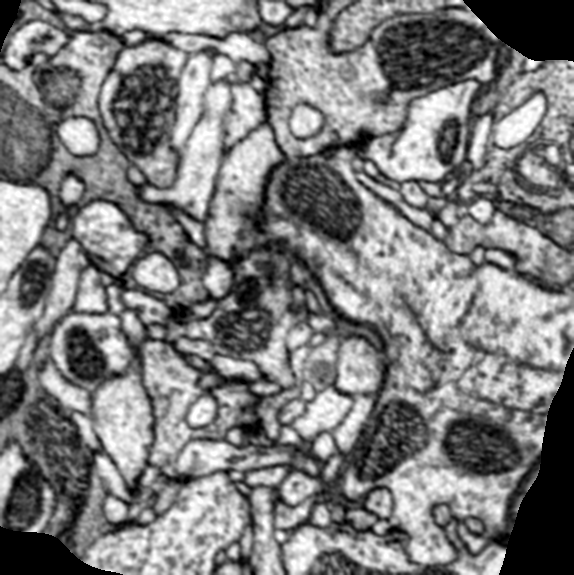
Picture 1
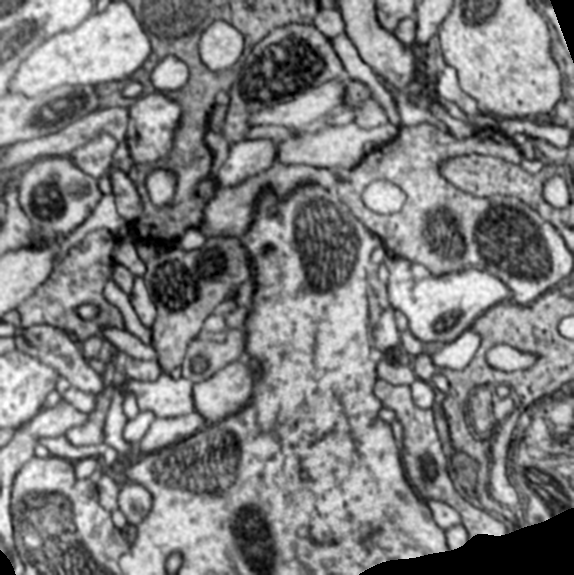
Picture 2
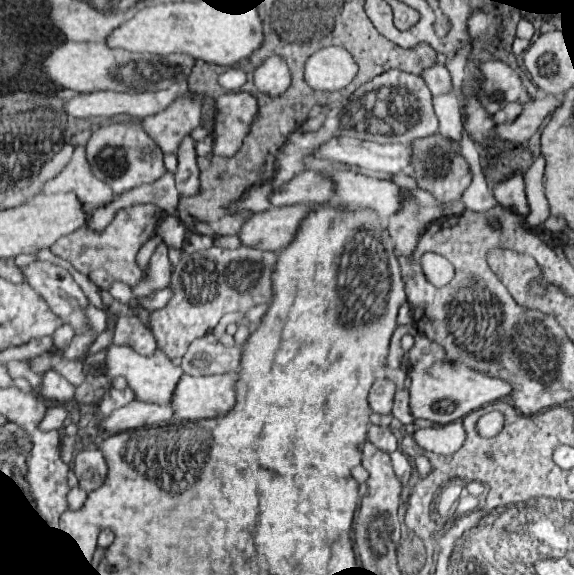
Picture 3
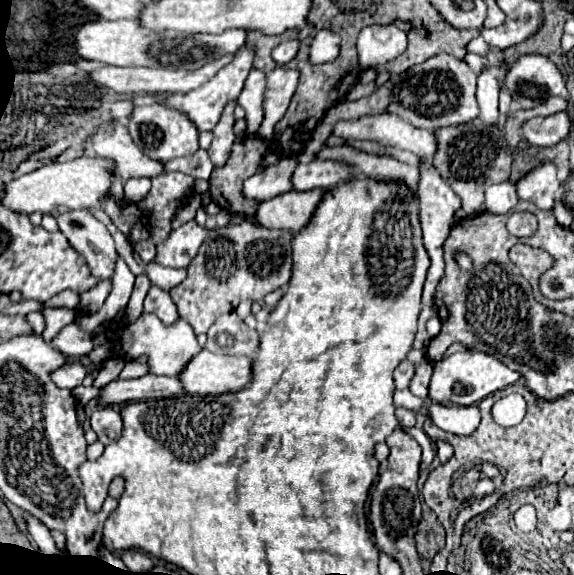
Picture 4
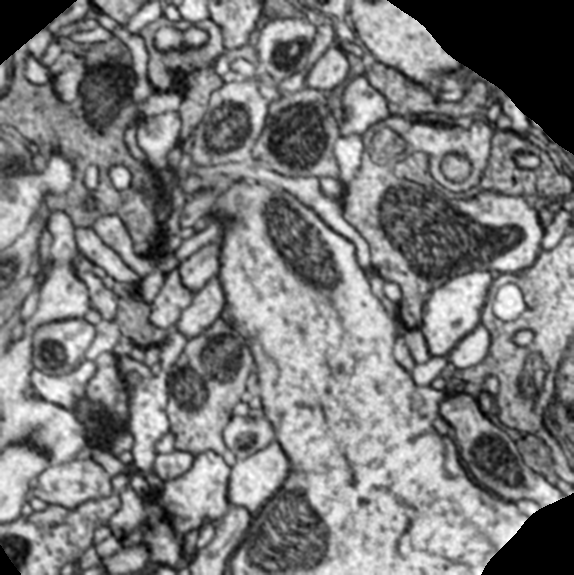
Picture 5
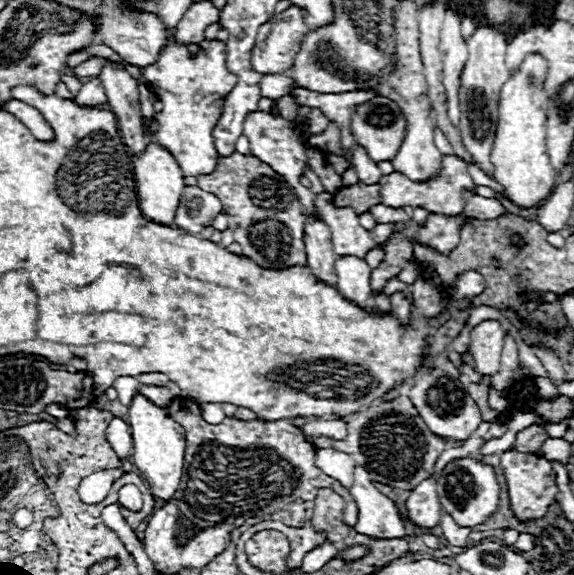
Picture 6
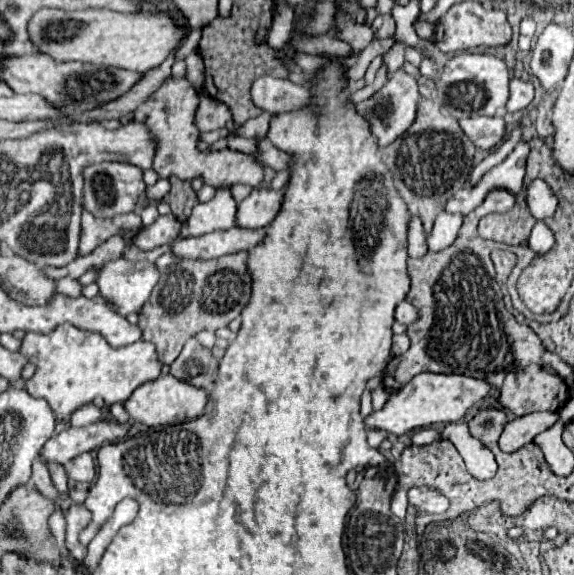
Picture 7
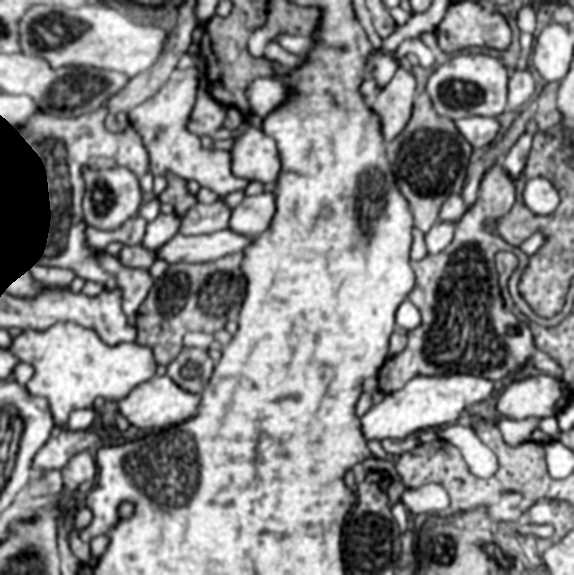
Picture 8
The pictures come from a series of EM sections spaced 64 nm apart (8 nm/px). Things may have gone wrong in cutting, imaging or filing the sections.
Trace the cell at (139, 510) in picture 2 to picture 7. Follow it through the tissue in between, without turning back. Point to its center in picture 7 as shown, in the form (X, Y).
(82, 468)

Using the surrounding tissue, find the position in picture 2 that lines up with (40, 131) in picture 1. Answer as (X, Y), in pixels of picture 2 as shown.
(199, 13)

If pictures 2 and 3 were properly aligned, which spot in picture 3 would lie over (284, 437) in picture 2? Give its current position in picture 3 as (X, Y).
(256, 457)

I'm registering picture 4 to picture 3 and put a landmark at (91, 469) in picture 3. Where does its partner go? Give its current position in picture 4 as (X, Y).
(109, 426)

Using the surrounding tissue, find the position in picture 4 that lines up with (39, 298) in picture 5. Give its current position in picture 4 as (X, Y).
(176, 95)

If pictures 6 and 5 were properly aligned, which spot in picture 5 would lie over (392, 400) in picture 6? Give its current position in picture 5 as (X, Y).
(263, 167)

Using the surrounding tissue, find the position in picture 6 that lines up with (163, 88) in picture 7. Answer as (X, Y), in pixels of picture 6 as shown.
(470, 177)

